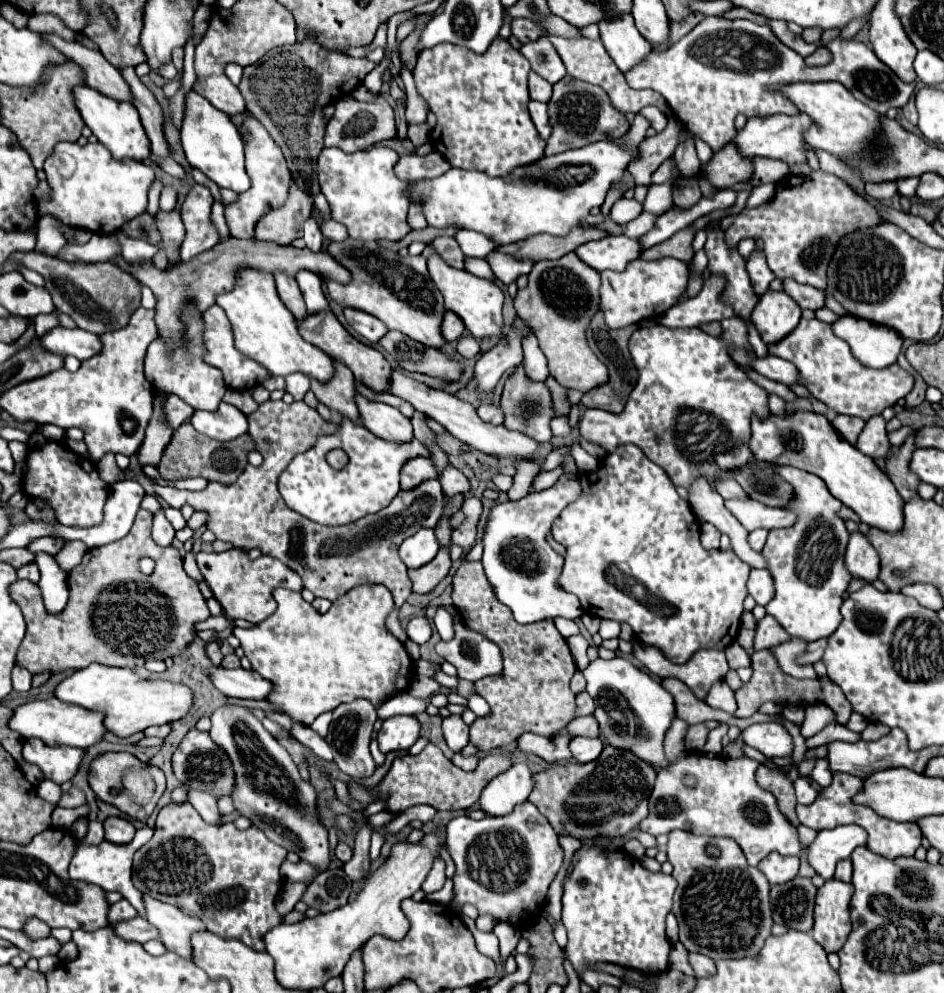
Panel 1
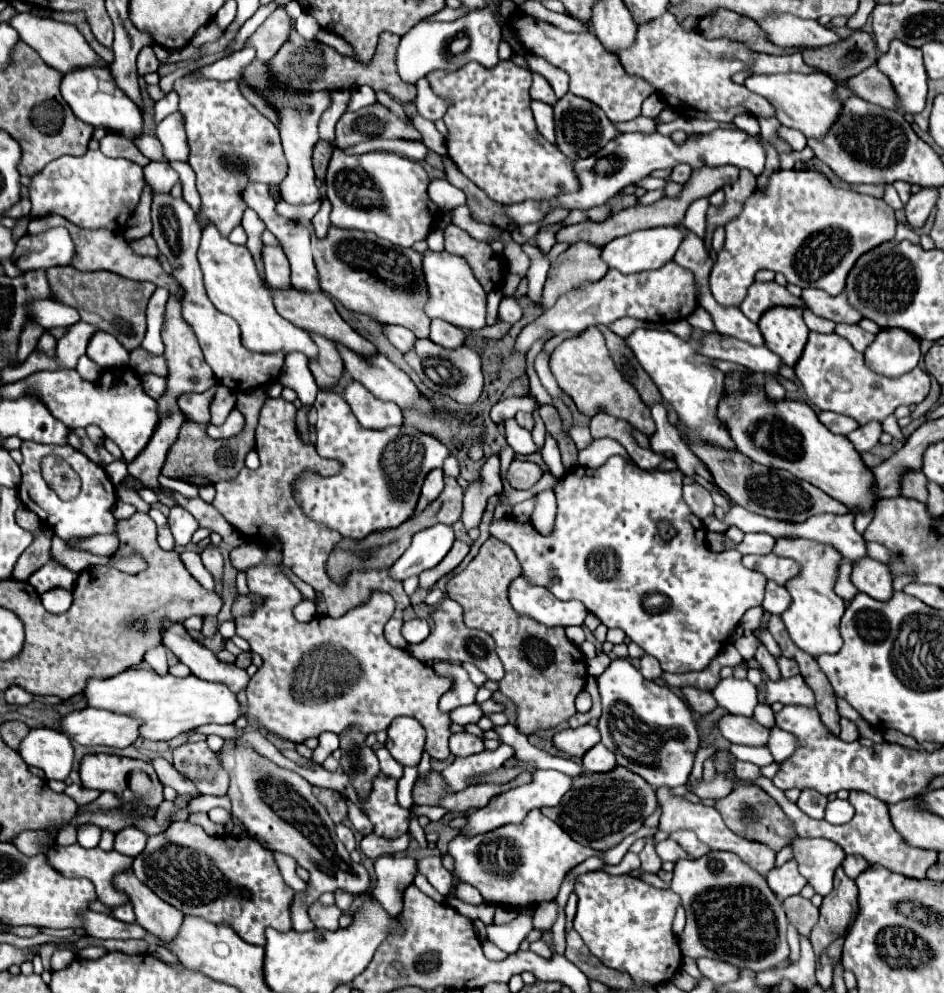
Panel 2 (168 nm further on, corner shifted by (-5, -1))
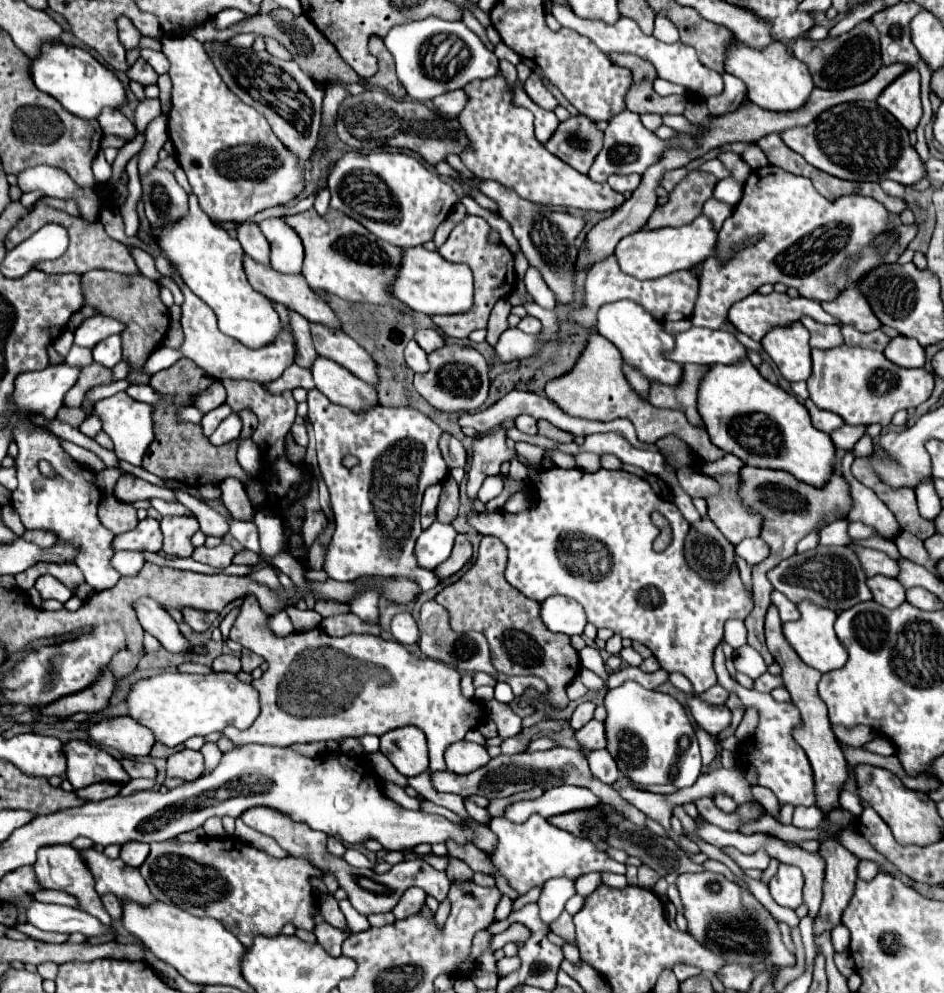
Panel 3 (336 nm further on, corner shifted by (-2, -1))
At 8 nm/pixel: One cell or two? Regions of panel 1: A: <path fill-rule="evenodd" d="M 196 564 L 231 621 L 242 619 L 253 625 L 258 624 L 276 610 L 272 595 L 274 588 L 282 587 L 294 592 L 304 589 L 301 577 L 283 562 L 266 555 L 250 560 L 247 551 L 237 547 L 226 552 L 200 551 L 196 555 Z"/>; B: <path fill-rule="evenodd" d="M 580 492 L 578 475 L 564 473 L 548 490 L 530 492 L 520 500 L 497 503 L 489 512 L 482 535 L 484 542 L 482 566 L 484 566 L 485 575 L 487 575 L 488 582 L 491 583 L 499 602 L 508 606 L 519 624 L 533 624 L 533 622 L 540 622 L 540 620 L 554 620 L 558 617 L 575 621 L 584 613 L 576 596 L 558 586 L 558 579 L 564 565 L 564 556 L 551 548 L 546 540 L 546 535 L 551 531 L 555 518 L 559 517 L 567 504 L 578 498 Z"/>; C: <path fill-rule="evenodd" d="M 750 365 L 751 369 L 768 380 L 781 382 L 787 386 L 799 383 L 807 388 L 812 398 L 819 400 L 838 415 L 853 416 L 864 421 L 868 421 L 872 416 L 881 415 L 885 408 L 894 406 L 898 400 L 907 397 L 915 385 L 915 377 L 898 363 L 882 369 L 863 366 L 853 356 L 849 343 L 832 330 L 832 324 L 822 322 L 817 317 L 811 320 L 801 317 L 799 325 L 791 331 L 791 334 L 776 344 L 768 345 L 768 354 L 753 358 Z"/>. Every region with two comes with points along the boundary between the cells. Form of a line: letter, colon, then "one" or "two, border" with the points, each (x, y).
A: one
B: one
C: two, border (768, 353), (774, 353), (786, 359), (797, 370), (800, 379), (798, 382)

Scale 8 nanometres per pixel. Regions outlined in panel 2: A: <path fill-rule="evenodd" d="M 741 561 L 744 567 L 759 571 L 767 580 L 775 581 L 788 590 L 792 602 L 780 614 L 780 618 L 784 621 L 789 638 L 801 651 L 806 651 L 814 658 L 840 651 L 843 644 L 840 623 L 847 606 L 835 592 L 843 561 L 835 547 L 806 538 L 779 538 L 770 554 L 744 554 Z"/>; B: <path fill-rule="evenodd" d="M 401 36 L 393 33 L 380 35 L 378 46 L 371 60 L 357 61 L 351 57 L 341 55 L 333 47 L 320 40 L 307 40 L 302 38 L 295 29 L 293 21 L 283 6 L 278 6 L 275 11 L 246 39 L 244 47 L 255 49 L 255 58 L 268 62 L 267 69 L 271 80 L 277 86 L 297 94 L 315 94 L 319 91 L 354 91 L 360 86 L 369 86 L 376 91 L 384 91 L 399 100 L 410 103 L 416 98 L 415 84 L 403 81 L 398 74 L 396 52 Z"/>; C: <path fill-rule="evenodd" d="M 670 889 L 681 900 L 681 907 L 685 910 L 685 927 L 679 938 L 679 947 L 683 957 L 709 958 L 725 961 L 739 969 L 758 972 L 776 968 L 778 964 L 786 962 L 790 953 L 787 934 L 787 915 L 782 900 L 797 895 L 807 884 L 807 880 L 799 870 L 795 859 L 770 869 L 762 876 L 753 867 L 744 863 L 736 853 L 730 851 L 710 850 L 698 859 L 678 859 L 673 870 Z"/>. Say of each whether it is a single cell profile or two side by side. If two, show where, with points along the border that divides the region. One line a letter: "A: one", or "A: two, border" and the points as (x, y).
A: two, border (771, 553), (774, 552), (779, 556), (790, 558), (798, 567), (796, 573), (785, 585)
B: two, border (292, 28), (287, 40), (269, 62)
C: two, border (765, 876), (767, 885), (781, 900)

